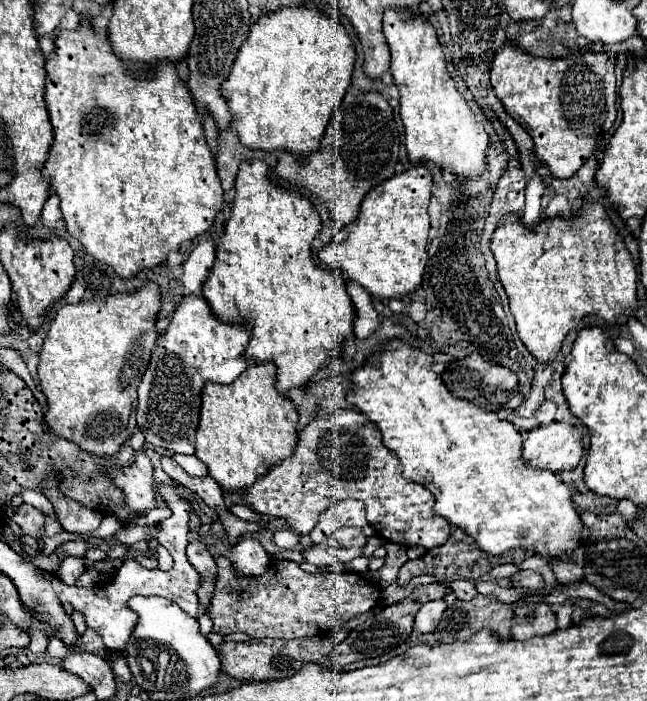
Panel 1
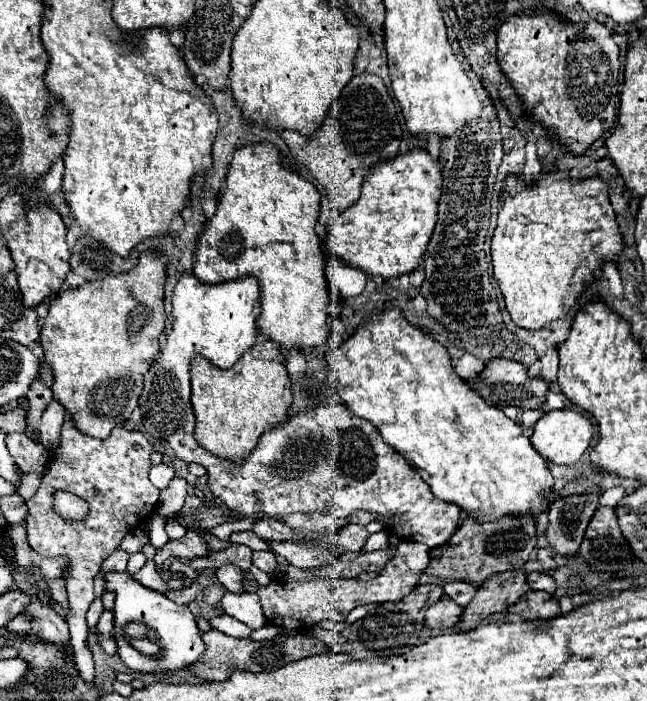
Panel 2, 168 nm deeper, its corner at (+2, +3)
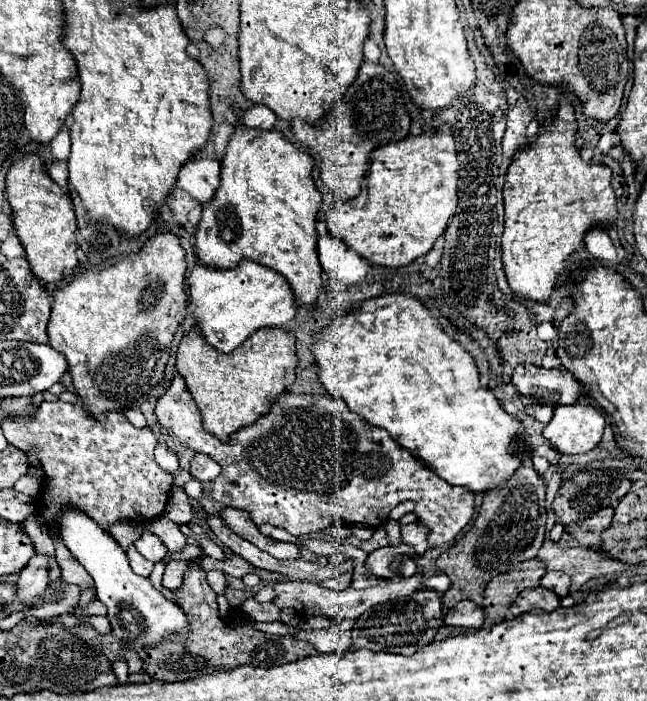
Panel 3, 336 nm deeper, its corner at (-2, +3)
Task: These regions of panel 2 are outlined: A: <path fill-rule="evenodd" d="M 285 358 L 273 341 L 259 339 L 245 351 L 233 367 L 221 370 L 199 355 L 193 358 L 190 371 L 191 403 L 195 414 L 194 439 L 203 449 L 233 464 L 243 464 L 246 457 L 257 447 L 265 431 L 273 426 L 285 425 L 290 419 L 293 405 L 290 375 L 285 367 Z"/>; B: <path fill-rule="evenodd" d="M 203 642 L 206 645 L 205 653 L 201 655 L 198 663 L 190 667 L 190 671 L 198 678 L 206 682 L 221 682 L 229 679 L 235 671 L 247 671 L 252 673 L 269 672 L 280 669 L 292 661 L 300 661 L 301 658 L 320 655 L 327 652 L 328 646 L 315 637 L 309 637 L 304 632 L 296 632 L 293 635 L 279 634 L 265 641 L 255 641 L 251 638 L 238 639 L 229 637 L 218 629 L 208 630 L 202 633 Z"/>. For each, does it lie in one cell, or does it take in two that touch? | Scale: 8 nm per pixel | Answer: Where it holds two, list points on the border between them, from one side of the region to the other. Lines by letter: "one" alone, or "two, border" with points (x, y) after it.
A: one
B: one

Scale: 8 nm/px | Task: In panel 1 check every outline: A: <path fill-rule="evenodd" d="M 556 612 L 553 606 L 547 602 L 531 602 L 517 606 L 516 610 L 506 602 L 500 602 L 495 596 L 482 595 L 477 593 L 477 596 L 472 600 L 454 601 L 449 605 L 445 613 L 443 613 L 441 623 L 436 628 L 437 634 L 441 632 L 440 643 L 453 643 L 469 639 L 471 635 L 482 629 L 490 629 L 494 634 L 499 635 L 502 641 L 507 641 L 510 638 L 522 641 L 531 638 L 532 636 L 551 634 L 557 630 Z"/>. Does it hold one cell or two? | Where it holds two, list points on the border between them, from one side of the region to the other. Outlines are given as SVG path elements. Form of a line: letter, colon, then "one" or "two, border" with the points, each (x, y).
A: two, border (514, 610), (511, 618), (510, 637)

